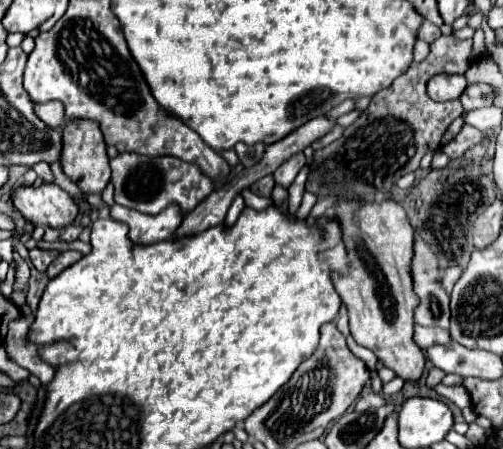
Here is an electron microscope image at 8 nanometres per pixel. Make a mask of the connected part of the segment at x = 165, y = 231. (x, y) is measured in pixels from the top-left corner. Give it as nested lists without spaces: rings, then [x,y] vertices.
[[[121,205],[111,207],[111,217],[129,225],[129,239],[135,243],[159,243],[171,239],[179,229],[185,213],[179,205],[169,205],[157,215],[149,216],[134,209],[125,209]]]

